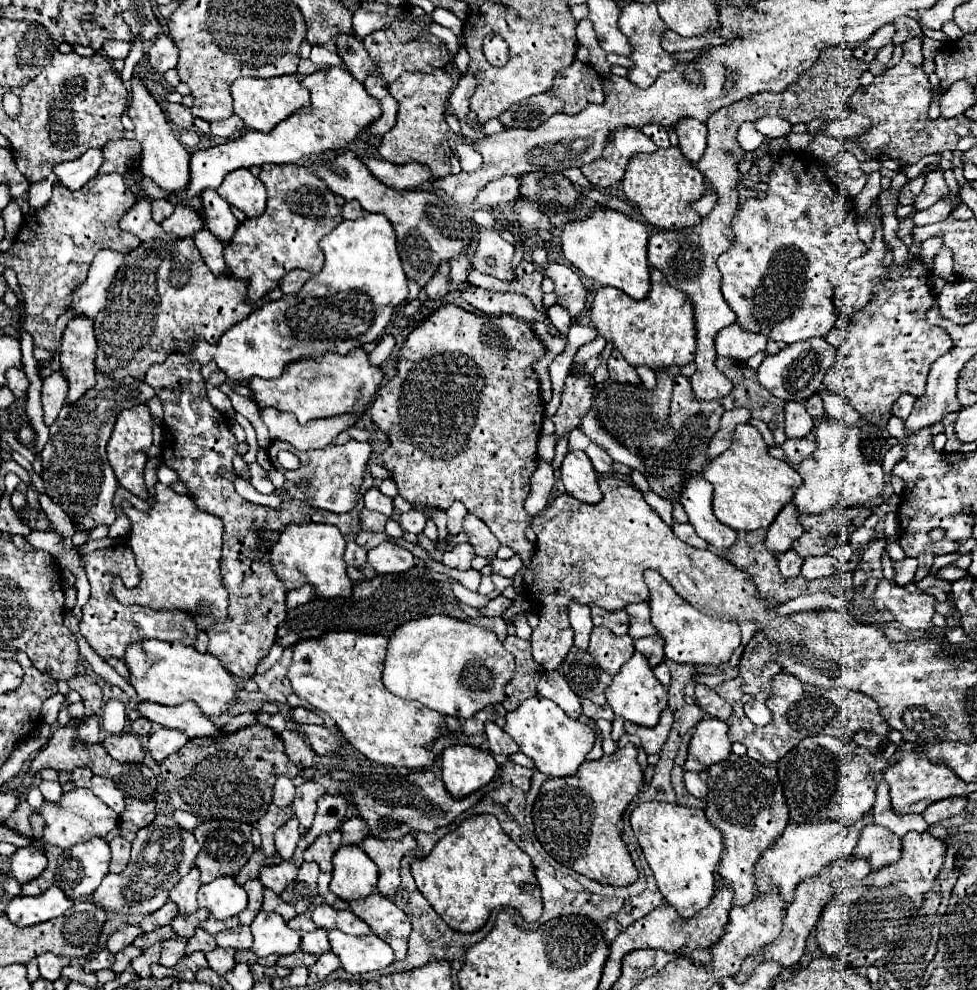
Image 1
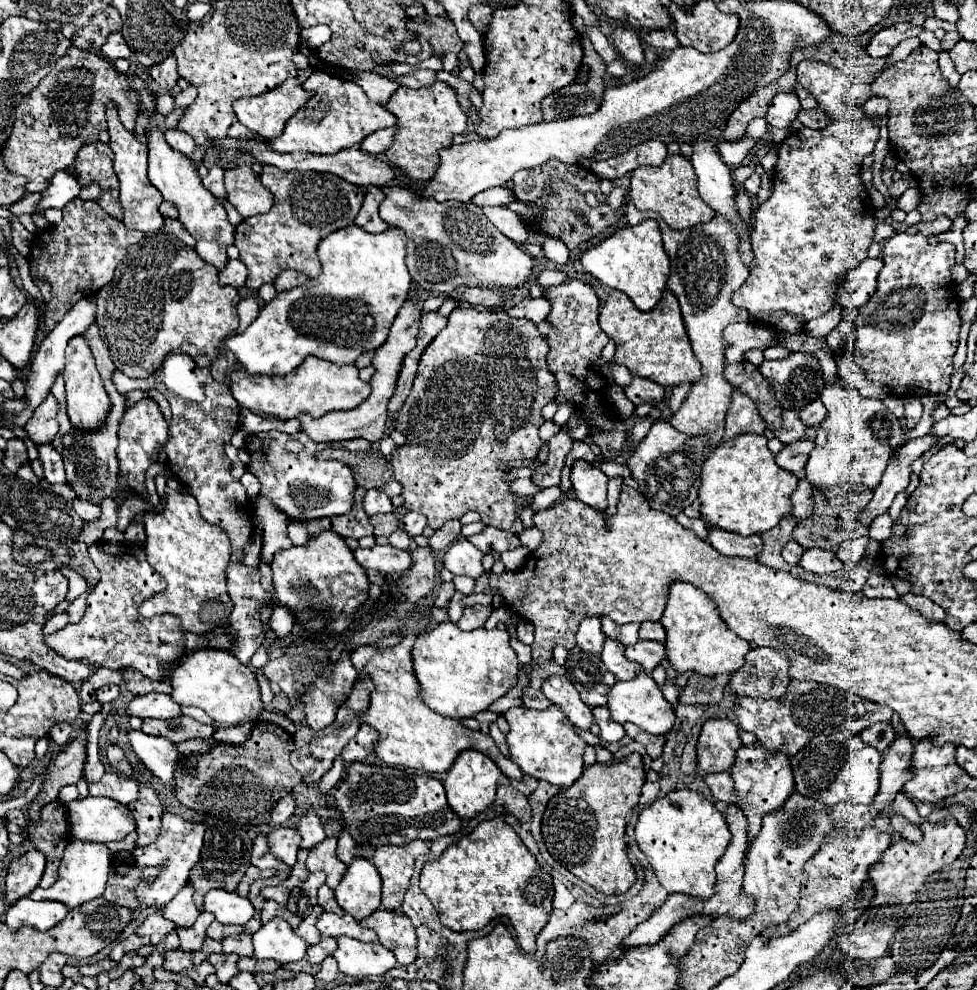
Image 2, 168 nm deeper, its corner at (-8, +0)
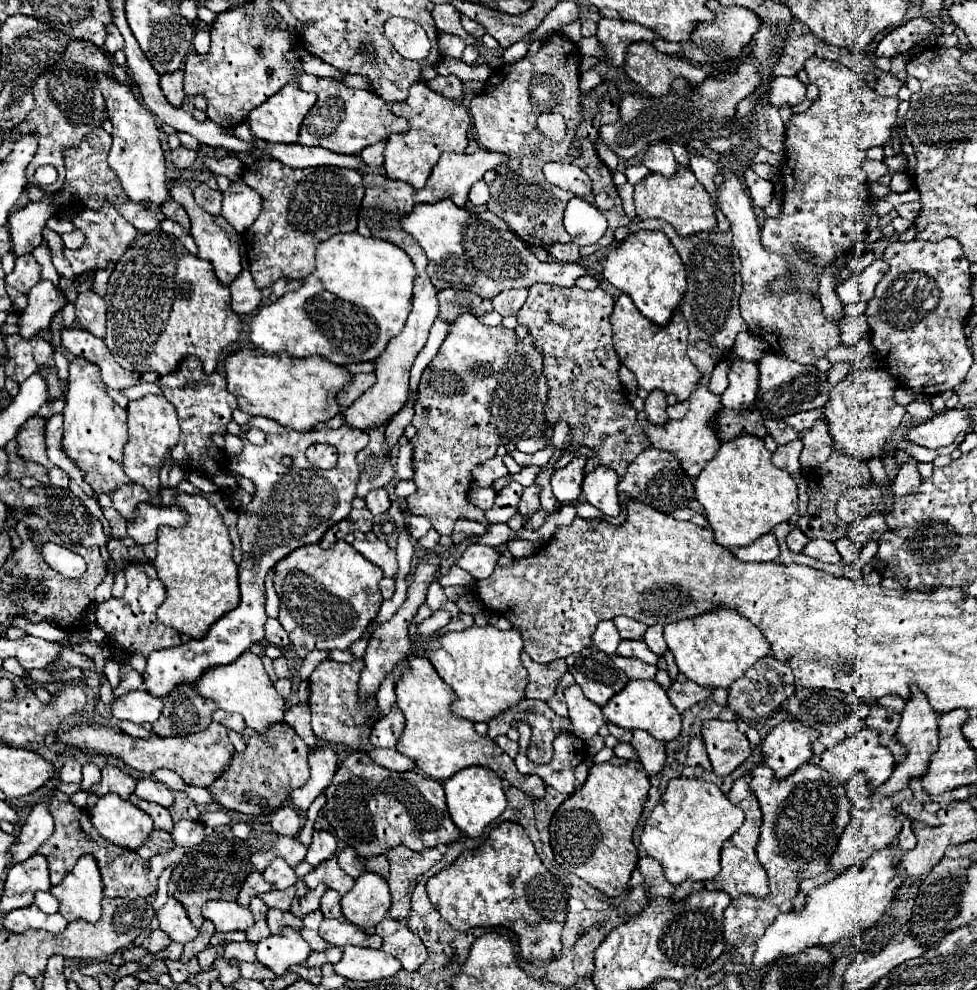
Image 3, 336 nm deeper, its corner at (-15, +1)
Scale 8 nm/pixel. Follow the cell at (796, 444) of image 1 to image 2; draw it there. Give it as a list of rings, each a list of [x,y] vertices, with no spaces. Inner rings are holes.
[[[801,439],[797,443],[789,443],[775,455],[775,461],[779,467],[783,467],[795,475],[801,475],[813,447],[815,447],[815,441],[811,441],[811,439]]]

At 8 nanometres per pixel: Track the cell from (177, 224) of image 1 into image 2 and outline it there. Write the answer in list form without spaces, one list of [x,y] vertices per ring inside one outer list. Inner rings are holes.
[[[165,219],[165,227],[163,227],[163,231],[165,233],[171,233],[171,235],[175,235],[175,237],[179,237],[185,245],[189,245],[189,247],[195,247],[195,239],[191,237],[191,233],[183,227],[183,223],[179,221],[179,219]]]

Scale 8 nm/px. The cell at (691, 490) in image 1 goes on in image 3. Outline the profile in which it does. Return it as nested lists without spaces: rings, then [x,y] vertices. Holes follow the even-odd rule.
[[[764,534],[748,546],[734,548],[732,554],[736,554],[736,558],[744,562],[774,562],[778,560],[780,548],[778,548],[774,534]]]

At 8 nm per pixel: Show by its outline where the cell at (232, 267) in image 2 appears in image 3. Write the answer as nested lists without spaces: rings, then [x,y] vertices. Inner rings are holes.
[[[242,270],[242,274],[230,284],[230,308],[242,316],[254,312],[262,302],[262,294],[256,288],[252,274],[248,270]]]

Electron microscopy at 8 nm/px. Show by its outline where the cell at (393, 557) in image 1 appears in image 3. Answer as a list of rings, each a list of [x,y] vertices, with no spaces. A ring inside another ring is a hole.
[[[354,540],[352,542],[354,550],[366,556],[372,564],[380,566],[386,576],[394,576],[398,572],[398,562],[396,562],[396,552],[388,548],[386,542],[380,540]]]

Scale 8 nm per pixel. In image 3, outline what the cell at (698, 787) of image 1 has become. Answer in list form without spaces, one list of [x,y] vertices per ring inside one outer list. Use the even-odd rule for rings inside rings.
[[[812,760],[802,764],[788,780],[778,780],[772,768],[760,764],[752,770],[750,788],[760,802],[764,818],[756,852],[768,872],[770,892],[764,898],[738,896],[724,912],[724,940],[730,946],[730,964],[726,968],[736,974],[744,974],[752,966],[756,940],[764,934],[768,924],[772,924],[776,914],[794,908],[792,900],[798,894],[800,882],[828,870],[828,860],[850,820],[850,796],[846,786]]]

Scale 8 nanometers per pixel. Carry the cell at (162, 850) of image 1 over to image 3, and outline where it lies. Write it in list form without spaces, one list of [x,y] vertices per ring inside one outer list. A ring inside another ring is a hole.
[[[178,820],[172,830],[172,838],[180,846],[194,846],[204,840],[204,824],[196,820]]]

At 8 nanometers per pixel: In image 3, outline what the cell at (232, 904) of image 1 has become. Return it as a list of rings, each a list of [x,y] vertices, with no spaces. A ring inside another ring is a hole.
[[[212,900],[204,904],[202,916],[204,920],[210,920],[218,932],[246,932],[254,924],[252,912],[248,912],[248,908],[240,908],[240,904],[224,900]]]

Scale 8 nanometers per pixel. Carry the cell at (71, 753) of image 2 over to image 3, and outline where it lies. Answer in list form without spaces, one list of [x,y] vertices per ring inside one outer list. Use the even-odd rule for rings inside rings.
[[[48,798],[34,806],[34,810],[28,814],[20,834],[16,836],[16,844],[10,846],[10,856],[12,856],[12,864],[22,862],[26,858],[30,858],[40,844],[44,844],[44,840],[48,840],[48,836],[52,836],[52,816],[48,812]]]

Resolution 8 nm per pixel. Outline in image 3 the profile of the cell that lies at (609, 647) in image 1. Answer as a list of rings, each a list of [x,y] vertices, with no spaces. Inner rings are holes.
[[[612,656],[614,664],[624,670],[628,674],[630,680],[654,680],[654,674],[658,670],[658,666],[640,662],[636,658],[624,658],[624,656]]]

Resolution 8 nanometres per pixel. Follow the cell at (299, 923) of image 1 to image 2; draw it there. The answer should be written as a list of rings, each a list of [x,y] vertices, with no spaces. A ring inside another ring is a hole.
[[[315,915],[305,917],[305,919],[301,921],[301,925],[295,929],[295,931],[297,931],[297,935],[299,935],[299,937],[303,937],[309,945],[315,945],[315,943],[321,939],[321,933],[319,933],[319,929],[315,927],[315,921],[317,921],[317,917],[315,917]]]

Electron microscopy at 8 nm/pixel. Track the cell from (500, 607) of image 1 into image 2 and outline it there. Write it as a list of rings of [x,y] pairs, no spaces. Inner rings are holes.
[[[473,605],[473,607],[467,607],[463,617],[457,621],[457,625],[463,629],[463,631],[473,631],[473,629],[479,629],[485,625],[485,621],[489,619],[489,615],[493,613],[493,605]]]

